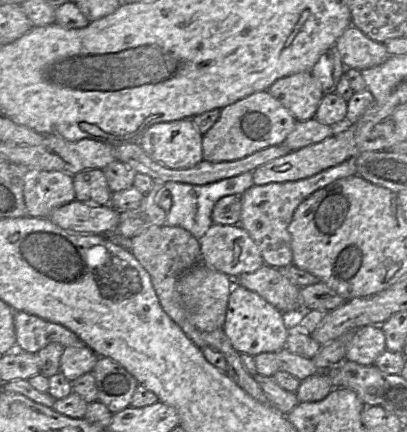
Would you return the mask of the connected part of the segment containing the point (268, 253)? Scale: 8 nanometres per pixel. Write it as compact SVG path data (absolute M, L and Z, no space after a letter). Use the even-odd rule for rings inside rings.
M348 159L337 166L327 168L308 178L253 185L241 195L242 209L239 224L249 233L259 247L266 265L284 268L292 264L293 253L289 224L299 204L316 190L340 178L355 174L356 165L353 159Z

